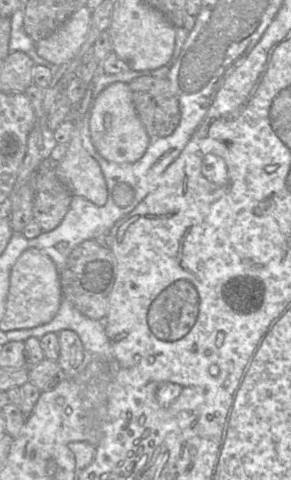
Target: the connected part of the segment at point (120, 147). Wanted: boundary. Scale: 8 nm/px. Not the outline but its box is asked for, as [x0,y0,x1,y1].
[89,82,151,164]

